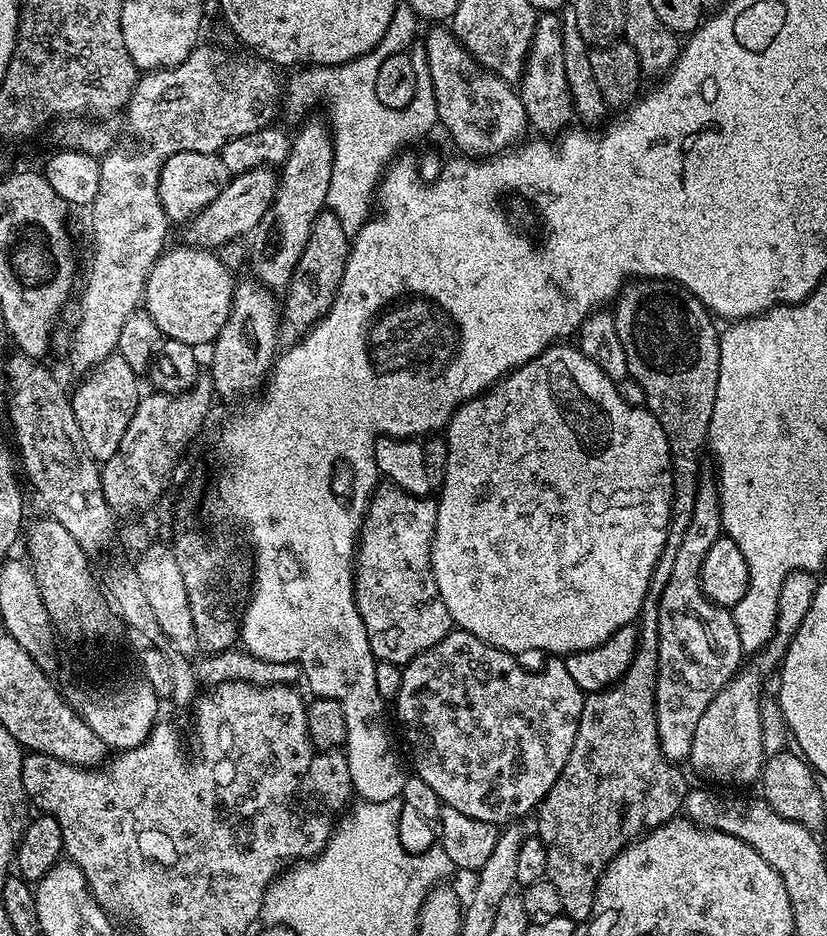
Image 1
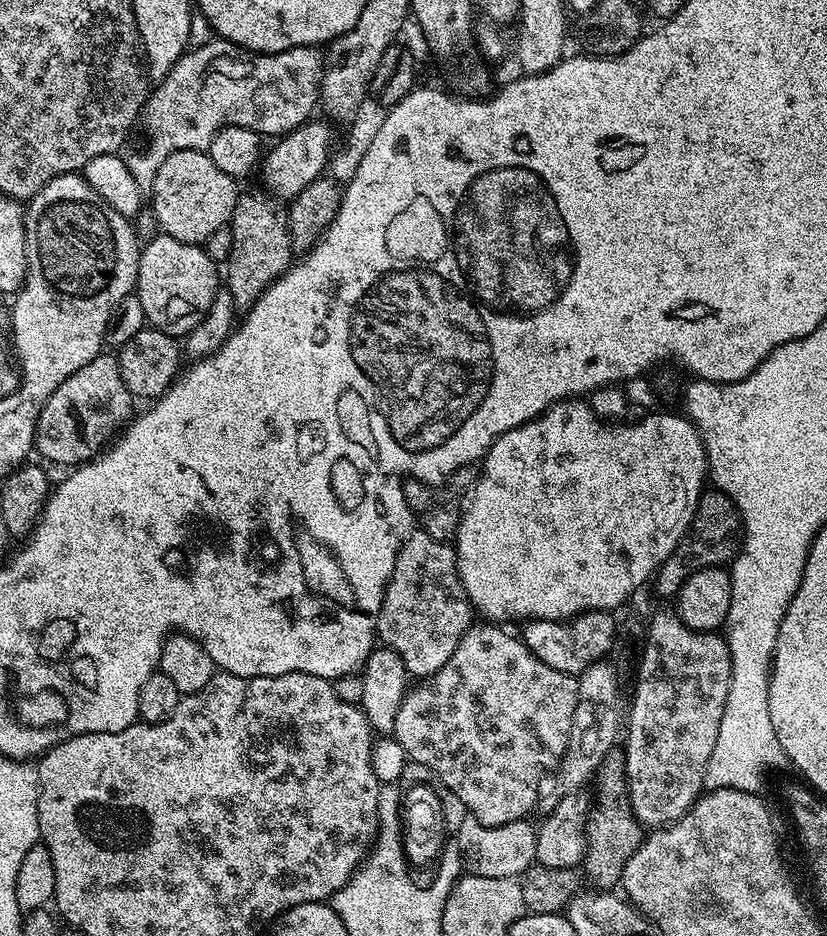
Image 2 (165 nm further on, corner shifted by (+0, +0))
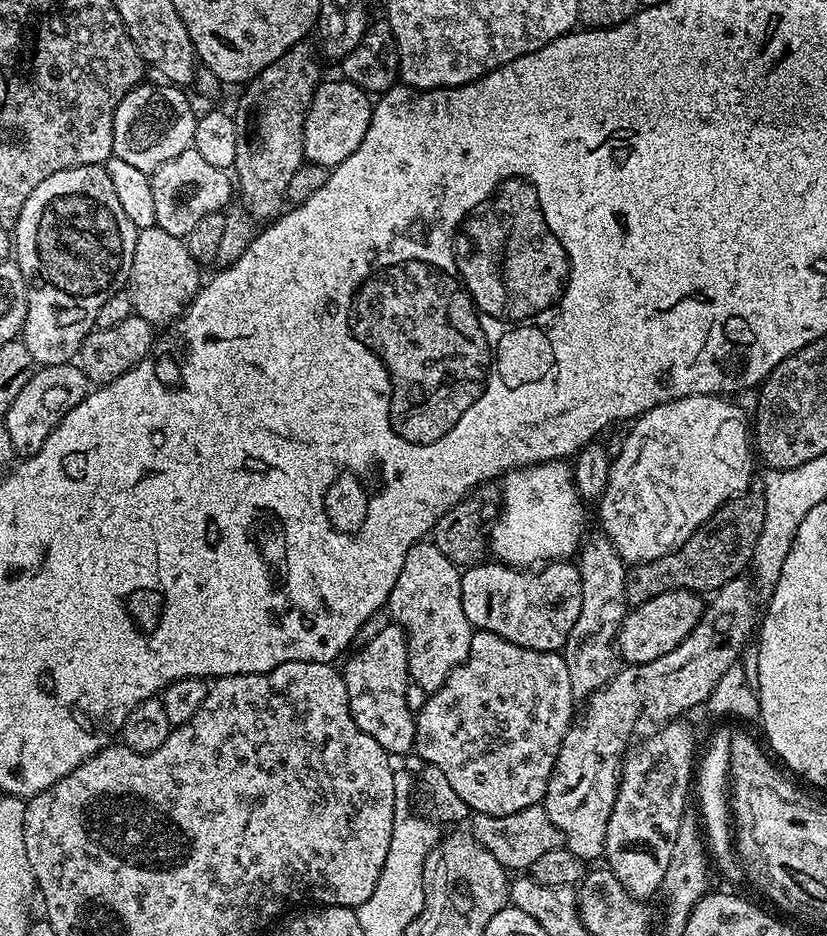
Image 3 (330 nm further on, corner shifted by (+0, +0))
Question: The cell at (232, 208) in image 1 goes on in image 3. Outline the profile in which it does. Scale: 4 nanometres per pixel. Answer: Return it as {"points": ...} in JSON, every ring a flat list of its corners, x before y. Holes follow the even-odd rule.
{"points":[[343,78,321,79,312,96,310,110,306,114,305,161,329,170,335,168,337,164,346,162,346,158,350,158,350,154,354,154,354,150,362,146,362,138,366,138,366,130,370,130,373,107,373,97,361,90,354,82]]}

